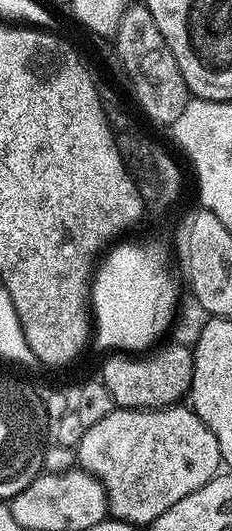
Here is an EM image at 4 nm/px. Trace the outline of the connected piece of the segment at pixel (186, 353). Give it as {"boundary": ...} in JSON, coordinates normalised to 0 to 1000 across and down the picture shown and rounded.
{"boundary":[[[724,646],[621,669],[470,669],[435,687],[427,714],[478,736],[491,765],[530,770],[703,770],[810,742],[832,719],[832,661],[810,650]]]}

